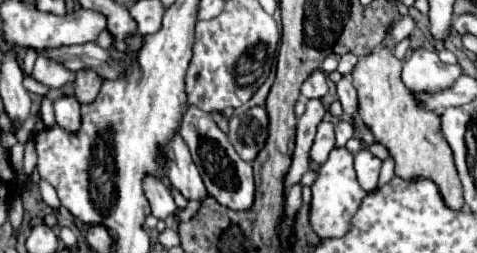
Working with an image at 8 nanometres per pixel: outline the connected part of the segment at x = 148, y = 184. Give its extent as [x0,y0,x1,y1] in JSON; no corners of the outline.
[143,175,177,219]

